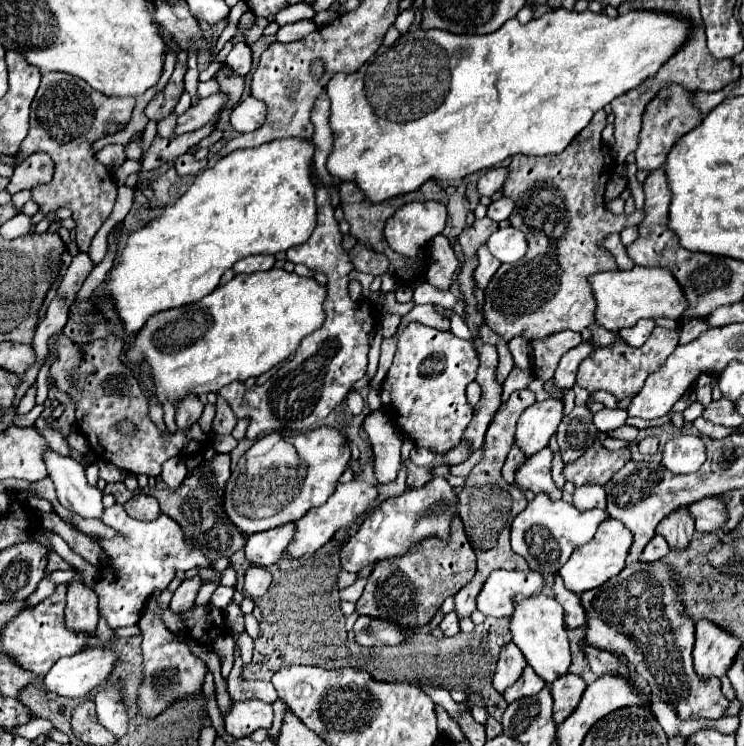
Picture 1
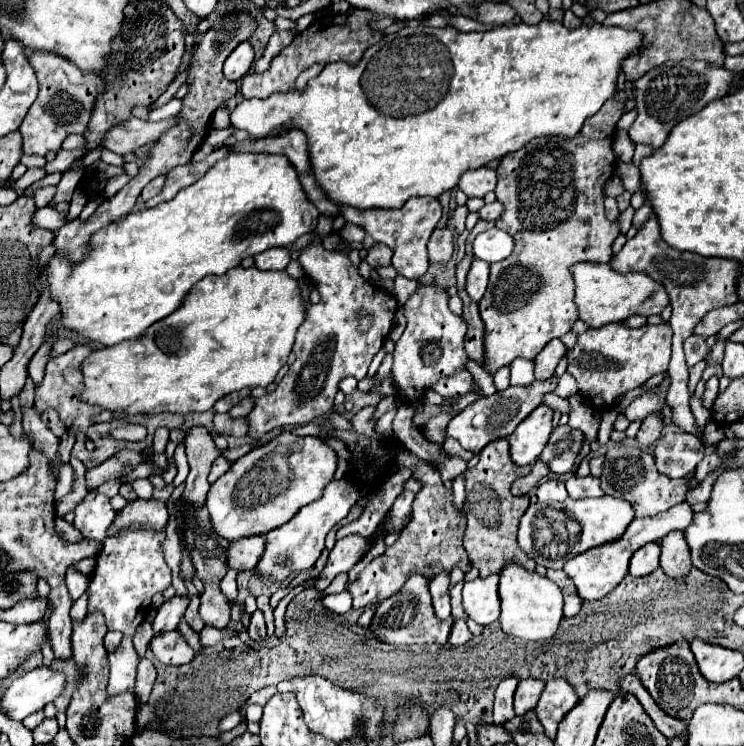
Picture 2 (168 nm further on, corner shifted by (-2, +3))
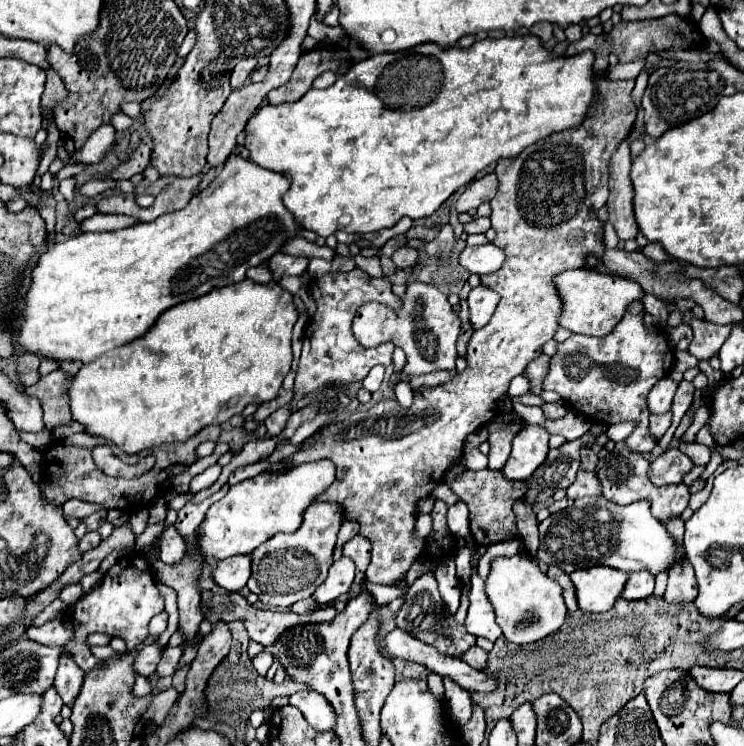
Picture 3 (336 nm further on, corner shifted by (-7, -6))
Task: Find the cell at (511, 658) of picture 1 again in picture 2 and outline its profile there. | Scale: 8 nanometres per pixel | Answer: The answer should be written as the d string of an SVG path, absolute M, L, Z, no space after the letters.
M513 678L503 680L503 684L499 684L497 692L495 692L495 710L493 710L493 724L495 726L503 726L505 722L509 722L515 712L513 712L513 692L517 688L517 682Z

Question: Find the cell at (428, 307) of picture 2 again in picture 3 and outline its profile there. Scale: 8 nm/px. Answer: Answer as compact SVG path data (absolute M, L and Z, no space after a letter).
M408 283L406 295L402 297L402 311L398 315L390 317L390 309L386 305L366 303L354 317L352 333L356 341L366 348L386 343L392 337L396 347L404 349L406 353L406 365L402 373L406 373L408 377L418 377L434 371L452 371L456 367L456 341L462 329L460 319L452 311L452 305L448 303L448 297L444 293L428 283Z

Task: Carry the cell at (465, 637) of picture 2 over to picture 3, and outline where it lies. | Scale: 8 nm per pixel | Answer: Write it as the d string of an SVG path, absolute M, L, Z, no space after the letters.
M472 645L472 649L468 649L468 653L464 653L464 657L460 657L460 659L464 659L474 669L484 669L486 661L488 661L488 653L484 649L480 649L478 645Z

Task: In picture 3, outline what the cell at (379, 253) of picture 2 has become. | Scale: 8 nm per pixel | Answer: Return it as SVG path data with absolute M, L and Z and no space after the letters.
M398 247L394 253L392 253L392 261L396 265L396 269L404 269L404 267L414 267L418 263L418 251L412 249L412 247Z

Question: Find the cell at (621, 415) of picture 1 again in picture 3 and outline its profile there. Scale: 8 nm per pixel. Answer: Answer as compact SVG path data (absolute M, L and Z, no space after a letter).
M526 375L514 377L512 383L510 383L510 389L508 389L508 395L510 397L520 397L520 395L528 395L528 393L532 393L530 391L530 379Z

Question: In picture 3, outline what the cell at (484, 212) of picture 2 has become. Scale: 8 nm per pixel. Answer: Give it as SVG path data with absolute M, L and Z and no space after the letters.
M476 217L474 221L464 225L464 231L466 233L486 233L490 227L492 227L490 225L490 217Z

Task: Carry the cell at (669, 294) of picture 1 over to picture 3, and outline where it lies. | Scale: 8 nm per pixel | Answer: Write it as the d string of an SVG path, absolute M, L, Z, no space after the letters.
M596 269L564 271L554 281L560 297L564 299L564 313L560 317L560 325L570 329L572 333L604 337L620 323L632 301L644 299L644 289L640 289L640 285L636 285L634 281L600 273Z

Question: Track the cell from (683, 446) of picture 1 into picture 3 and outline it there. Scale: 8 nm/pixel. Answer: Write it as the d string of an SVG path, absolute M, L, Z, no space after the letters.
M666 449L656 461L650 465L650 481L658 487L662 485L680 485L684 475L692 471L694 463L680 449Z

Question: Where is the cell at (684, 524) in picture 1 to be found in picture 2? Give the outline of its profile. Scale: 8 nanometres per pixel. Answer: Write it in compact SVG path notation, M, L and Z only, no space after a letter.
M669 532L661 540L661 568L669 578L687 576L691 570L691 554L681 532Z

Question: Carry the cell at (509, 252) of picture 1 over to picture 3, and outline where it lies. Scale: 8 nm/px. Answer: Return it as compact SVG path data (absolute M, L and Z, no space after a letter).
M494 243L466 247L460 253L460 265L470 273L478 273L478 275L494 273L496 269L500 269L502 263L504 263L504 251Z

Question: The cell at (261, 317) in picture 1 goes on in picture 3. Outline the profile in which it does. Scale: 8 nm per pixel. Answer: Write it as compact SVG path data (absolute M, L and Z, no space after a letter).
M244 279L236 285L226 285L220 289L212 289L212 293L208 293L208 297L198 297L196 301L184 301L184 305L176 305L176 309L168 309L164 311L164 315L156 321L156 325L144 335L140 337L140 341L132 341L120 349L112 349L104 355L100 355L98 359L94 359L88 365L82 365L82 369L76 373L76 379L70 387L70 409L72 409L72 417L76 417L78 423L82 423L86 427L88 433L92 435L100 435L110 439L114 445L120 445L126 453L138 453L138 451L150 451L154 447L158 447L160 443L172 443L172 441L184 441L192 435L196 435L200 429L208 427L208 425L220 425L224 421L228 421L232 415L240 415L242 409L248 403L264 403L270 401L274 397L278 397L278 391L282 387L284 377L290 371L290 365L294 361L292 355L292 327L298 319L298 309L294 305L292 293L282 289L276 281L270 283L254 283L250 279Z

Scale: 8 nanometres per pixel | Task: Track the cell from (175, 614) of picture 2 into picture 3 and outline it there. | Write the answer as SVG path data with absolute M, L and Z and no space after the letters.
M158 641L152 643L152 645L146 645L138 657L136 657L136 663L134 663L134 669L140 673L140 675L152 675L156 671L156 665L160 661L160 653L164 651L164 645L160 645Z

